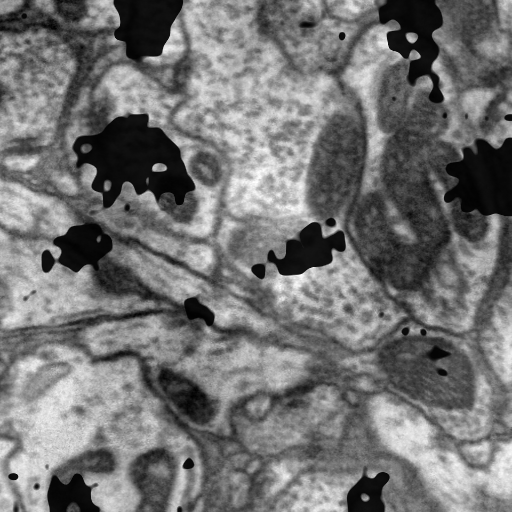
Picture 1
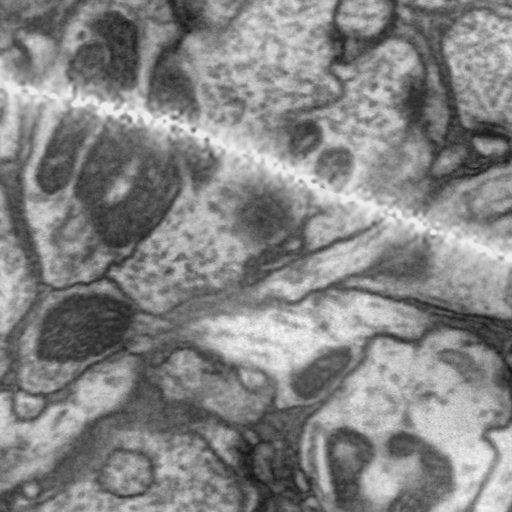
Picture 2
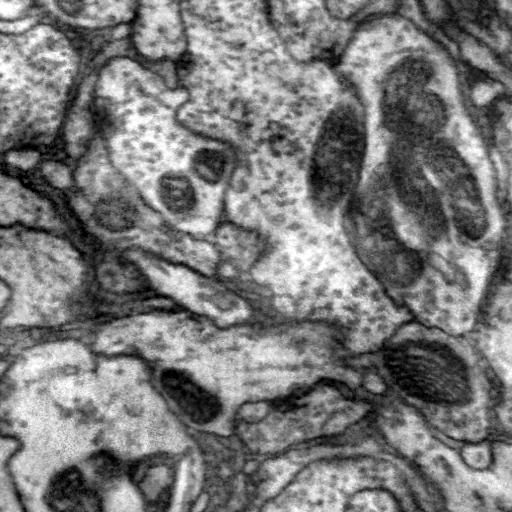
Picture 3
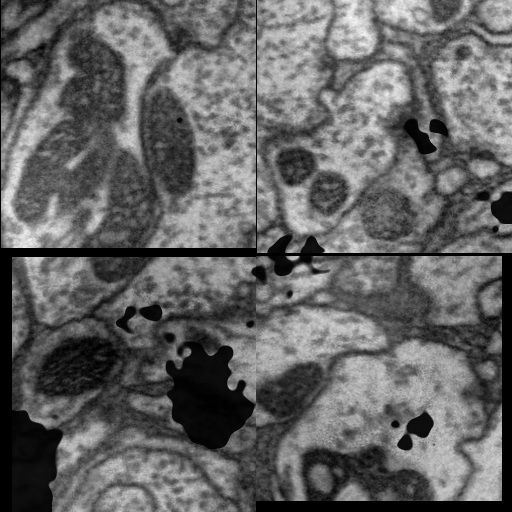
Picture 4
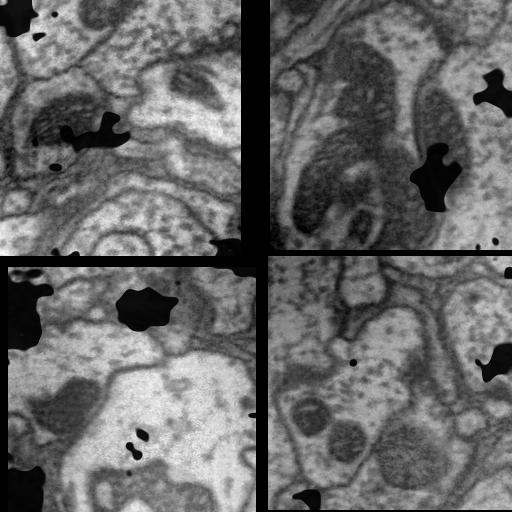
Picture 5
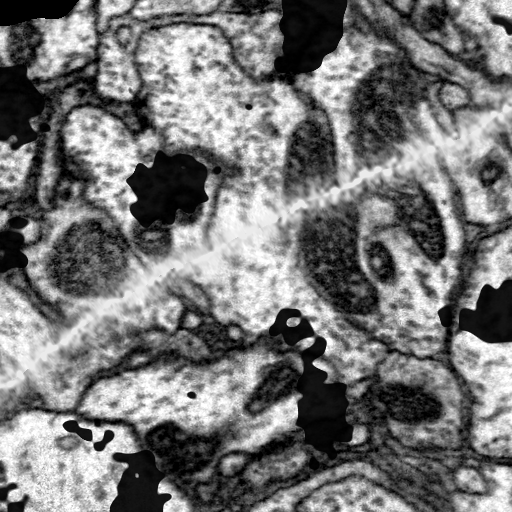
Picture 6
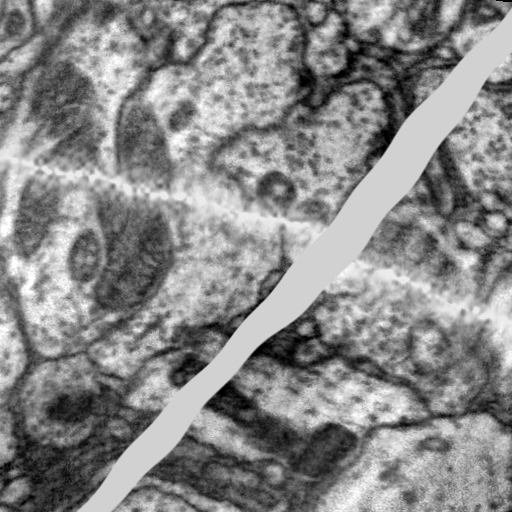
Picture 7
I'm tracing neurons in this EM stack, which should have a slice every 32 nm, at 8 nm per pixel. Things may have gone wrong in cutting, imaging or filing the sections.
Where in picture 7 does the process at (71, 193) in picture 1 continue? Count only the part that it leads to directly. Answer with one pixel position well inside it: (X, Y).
(470, 235)

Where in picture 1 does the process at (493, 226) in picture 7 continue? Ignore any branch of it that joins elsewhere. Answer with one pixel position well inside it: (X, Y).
(28, 163)

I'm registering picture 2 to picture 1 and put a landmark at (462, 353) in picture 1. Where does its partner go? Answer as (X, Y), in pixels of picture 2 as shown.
(51, 306)

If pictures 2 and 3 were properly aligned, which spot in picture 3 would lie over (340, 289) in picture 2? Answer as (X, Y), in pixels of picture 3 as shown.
(176, 312)

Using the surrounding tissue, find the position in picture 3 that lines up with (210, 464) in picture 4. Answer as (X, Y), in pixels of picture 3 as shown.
(291, 464)

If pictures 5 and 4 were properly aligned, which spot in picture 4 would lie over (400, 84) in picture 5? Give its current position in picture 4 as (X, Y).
(127, 77)

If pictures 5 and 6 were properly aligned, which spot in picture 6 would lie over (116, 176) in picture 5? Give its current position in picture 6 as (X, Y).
(364, 464)

